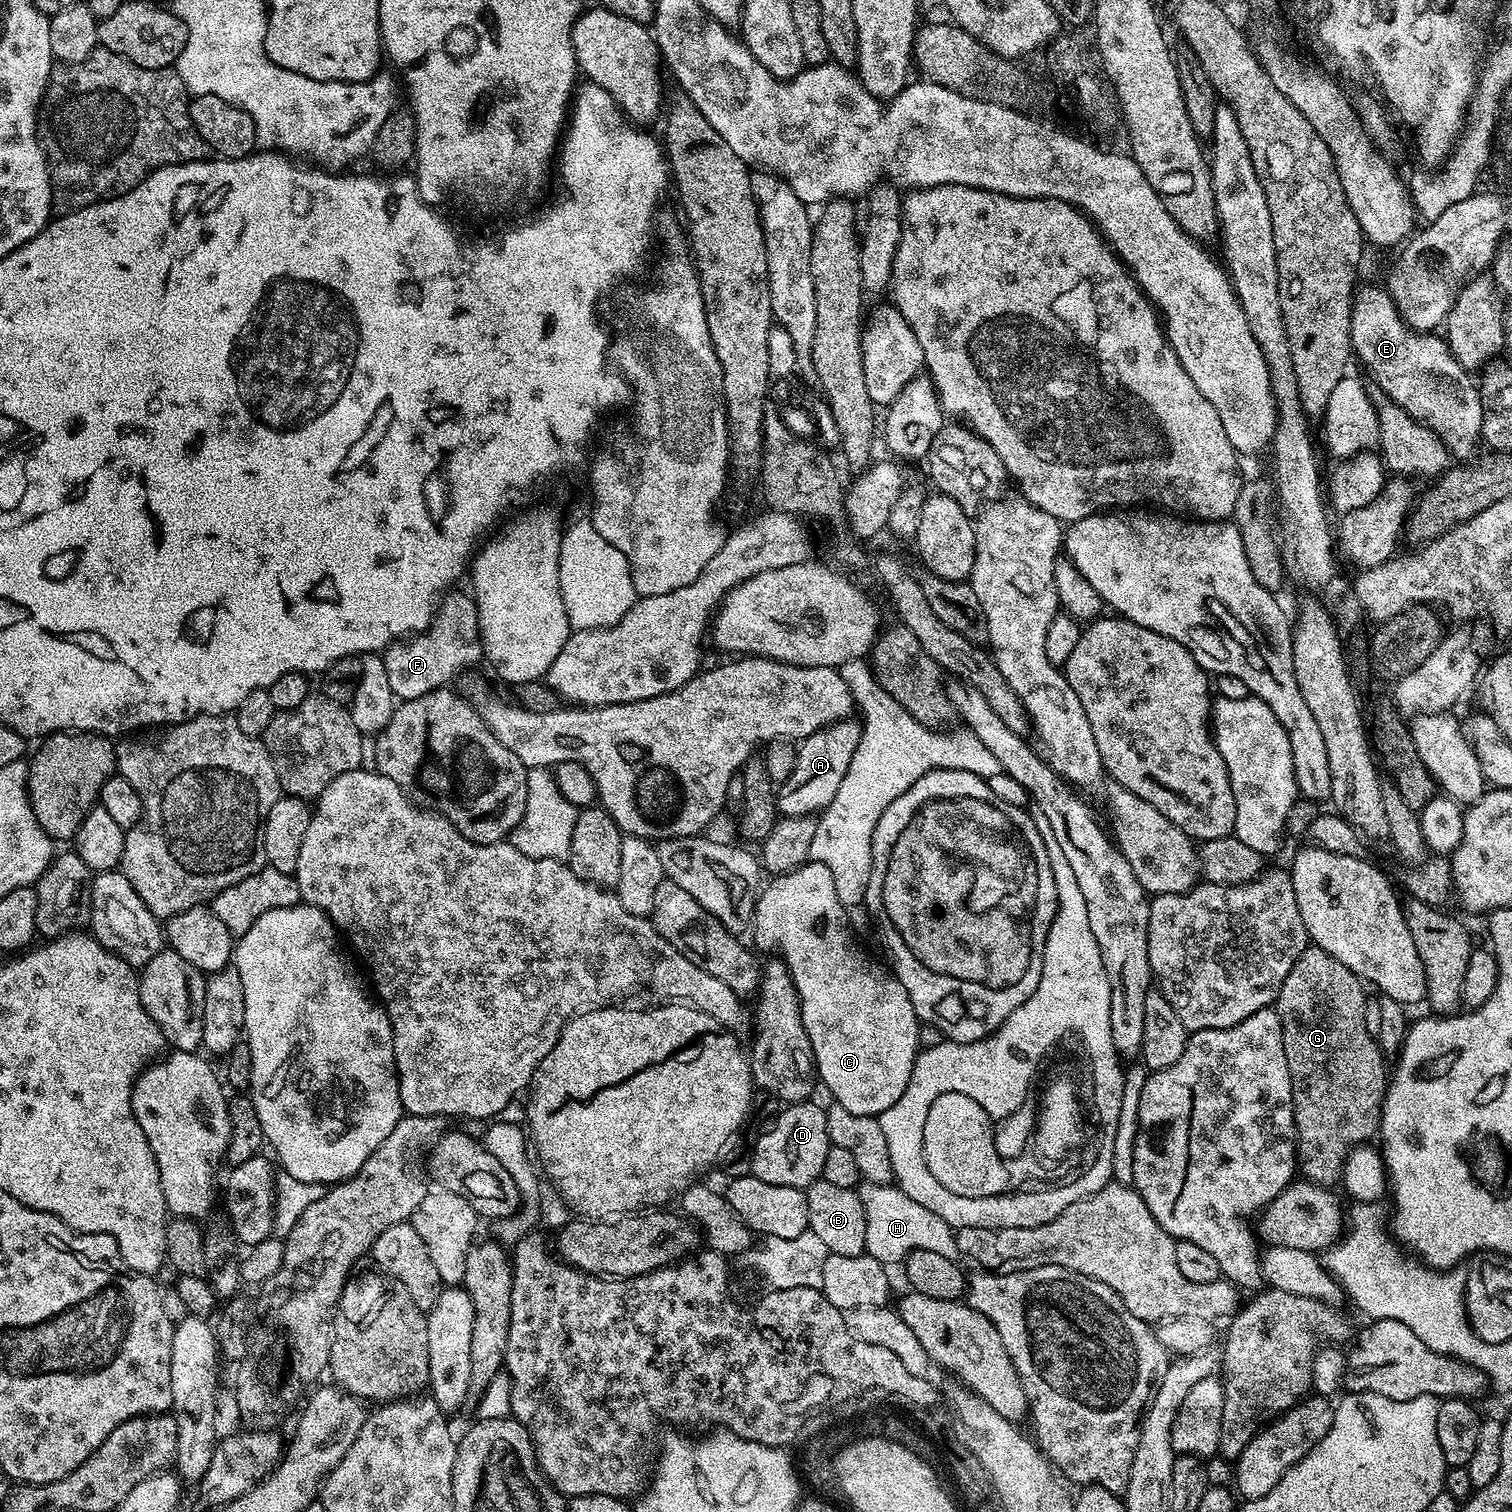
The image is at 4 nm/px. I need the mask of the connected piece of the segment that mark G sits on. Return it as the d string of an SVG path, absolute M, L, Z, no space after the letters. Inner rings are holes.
M1309 946L1304 949L1304 952L1298 958L1298 962L1294 962L1290 974L1286 974L1286 982L1282 982L1280 994L1274 1001L1274 1007L1280 1013L1280 1021L1284 1023L1284 1049L1286 1050L1286 1062L1290 1070L1290 1078L1292 1079L1292 1113L1296 1119L1297 1139L1296 1163L1299 1175L1305 1181L1313 1184L1335 1185L1335 1180L1337 1183L1341 1179L1342 1173L1346 1168L1346 1165L1344 1165L1344 1155L1355 1144L1360 1144L1363 1140L1370 1139L1371 1136L1375 1137L1380 1126L1380 1110L1384 1102L1384 1093L1388 1091L1390 1076L1384 1073L1384 1060L1386 1060L1386 1056L1380 1050L1379 1039L1372 1036L1370 1031L1366 1030L1366 1018L1364 1017L1366 994L1364 994L1363 987L1365 988L1365 985L1360 977L1355 976L1346 966L1342 966L1342 962L1338 962L1338 958L1326 954L1326 950Z

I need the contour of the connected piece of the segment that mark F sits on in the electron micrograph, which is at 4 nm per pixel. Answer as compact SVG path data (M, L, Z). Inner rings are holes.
M456 592L443 597L444 605L435 613L433 622L425 636L413 635L411 638L393 642L384 649L386 679L397 701L413 700L427 692L435 692L445 687L444 679L463 670L467 664L482 660L480 647L480 628L476 625L476 602L471 595Z

